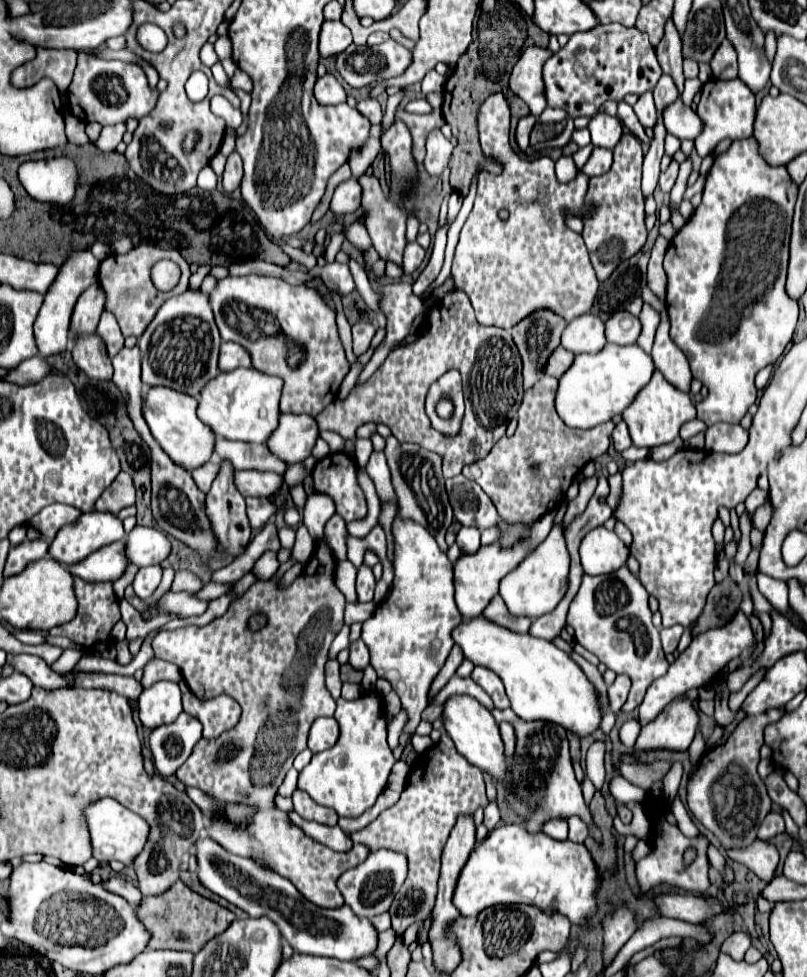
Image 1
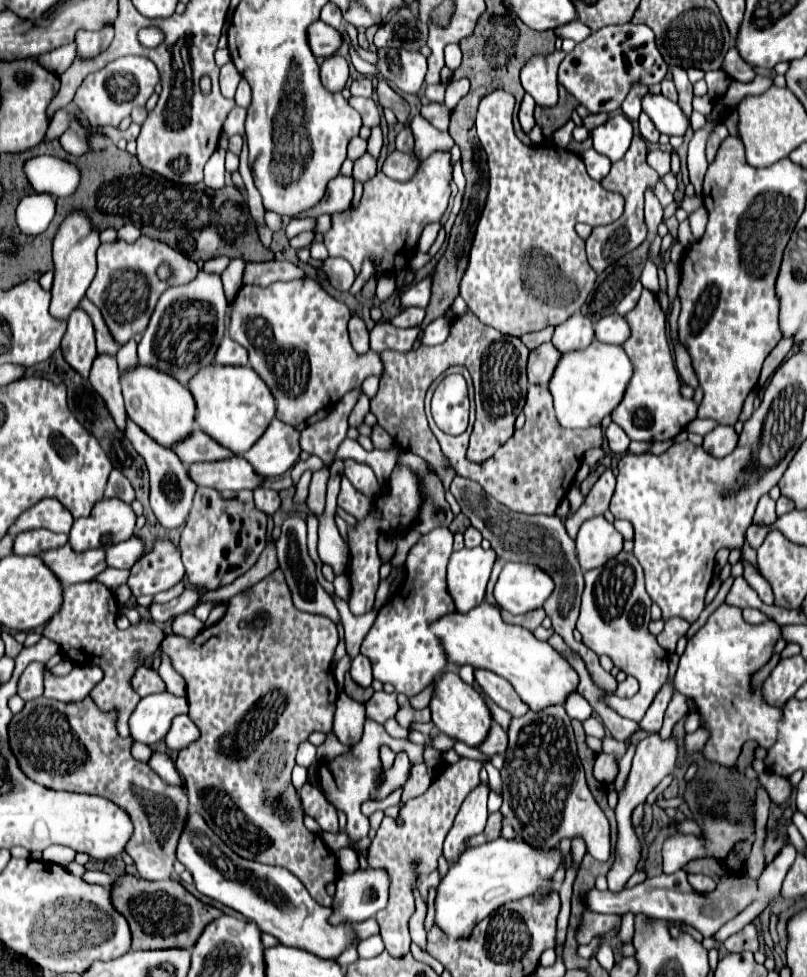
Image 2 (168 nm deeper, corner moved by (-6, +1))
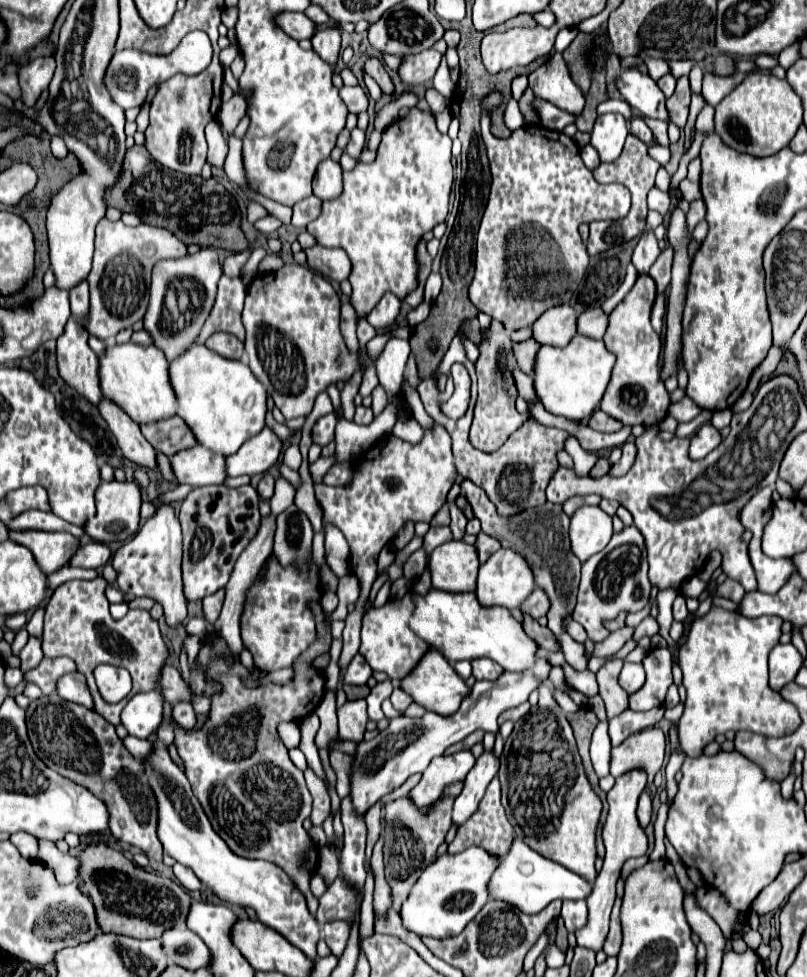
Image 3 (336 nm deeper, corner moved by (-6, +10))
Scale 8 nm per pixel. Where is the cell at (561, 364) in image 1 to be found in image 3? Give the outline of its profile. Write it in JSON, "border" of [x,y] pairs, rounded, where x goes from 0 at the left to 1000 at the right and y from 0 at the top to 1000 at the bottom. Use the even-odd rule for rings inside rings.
{"border":[[[652,347],[652,349],[647,349],[647,351],[637,351],[637,363],[639,363],[642,378],[647,378],[649,382],[659,384],[662,365],[664,365],[667,357],[669,357],[669,353],[667,353],[662,347]]]}

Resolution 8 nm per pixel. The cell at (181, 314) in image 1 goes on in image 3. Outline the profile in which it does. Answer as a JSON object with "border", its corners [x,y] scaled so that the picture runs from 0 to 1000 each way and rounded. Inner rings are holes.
{"border":[[[250,253],[240,261],[228,261],[221,265],[206,265],[193,269],[188,277],[186,310],[178,322],[178,335],[186,339],[191,353],[201,357],[208,367],[218,367],[245,345],[245,339],[250,337],[265,312],[268,292],[273,281],[275,281],[275,273],[270,269],[270,261],[260,253]],[[208,302],[216,302],[218,310],[208,308]]]}

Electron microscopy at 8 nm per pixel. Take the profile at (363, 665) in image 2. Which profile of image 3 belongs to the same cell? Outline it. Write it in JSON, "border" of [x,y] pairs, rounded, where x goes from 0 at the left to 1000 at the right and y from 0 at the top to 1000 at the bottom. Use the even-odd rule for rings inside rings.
{"border":[[[441,670],[441,675],[436,675],[436,679],[431,681],[426,689],[426,699],[429,701],[451,701],[458,693],[461,693],[461,685],[456,683],[456,679],[451,679],[449,670]]]}

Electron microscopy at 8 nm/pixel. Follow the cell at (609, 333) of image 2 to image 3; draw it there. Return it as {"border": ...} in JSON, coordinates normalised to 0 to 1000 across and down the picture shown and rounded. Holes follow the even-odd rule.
{"border":[[[743,314],[726,316],[714,327],[716,341],[734,345],[734,347],[746,347],[748,341],[751,341],[751,333],[753,333],[753,322]]]}

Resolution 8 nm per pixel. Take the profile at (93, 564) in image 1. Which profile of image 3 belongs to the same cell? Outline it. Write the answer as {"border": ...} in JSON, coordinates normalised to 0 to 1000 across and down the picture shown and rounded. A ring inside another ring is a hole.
{"border":[[[10,544],[12,552],[35,560],[47,574],[47,580],[59,589],[67,586],[69,582],[84,578],[87,570],[94,566],[99,560],[99,552],[94,552],[87,546],[79,544]]]}

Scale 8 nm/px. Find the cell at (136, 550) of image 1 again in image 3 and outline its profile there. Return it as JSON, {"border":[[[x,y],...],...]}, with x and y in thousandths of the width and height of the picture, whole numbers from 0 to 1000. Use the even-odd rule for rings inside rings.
{"border":[[[107,556],[89,568],[87,580],[104,580],[104,582],[121,582],[131,578],[139,570],[139,564],[129,556]]]}

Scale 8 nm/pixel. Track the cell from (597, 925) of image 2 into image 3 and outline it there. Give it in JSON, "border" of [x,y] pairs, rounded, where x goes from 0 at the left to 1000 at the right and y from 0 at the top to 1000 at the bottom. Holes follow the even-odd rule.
{"border":[[[699,922],[694,939],[699,941],[704,955],[711,955],[726,945],[726,922]]]}

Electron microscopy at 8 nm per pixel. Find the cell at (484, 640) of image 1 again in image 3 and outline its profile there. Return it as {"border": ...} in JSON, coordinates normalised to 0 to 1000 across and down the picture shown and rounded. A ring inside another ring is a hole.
{"border":[[[533,603],[528,609],[511,609],[513,615],[513,629],[508,634],[508,644],[523,654],[530,656],[533,662],[543,664],[560,681],[565,677],[585,677],[592,672],[605,672],[612,675],[625,687],[652,687],[662,681],[664,675],[664,664],[667,660],[649,648],[647,640],[632,629],[629,623],[625,621],[597,621],[590,613],[587,607],[553,607],[543,603]]]}

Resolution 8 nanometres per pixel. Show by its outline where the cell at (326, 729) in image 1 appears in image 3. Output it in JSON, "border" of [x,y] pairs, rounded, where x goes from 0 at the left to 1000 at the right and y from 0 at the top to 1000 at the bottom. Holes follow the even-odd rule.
{"border":[[[429,718],[419,726],[419,752],[426,758],[446,758],[451,754],[456,740],[456,730],[454,730],[454,718]]]}

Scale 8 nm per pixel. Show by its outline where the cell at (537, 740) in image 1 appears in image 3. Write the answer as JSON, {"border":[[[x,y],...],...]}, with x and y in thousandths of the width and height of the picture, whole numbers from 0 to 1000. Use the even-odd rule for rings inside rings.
{"border":[[[672,699],[667,707],[669,707],[667,722],[659,724],[644,738],[637,740],[637,748],[627,756],[625,769],[620,773],[622,783],[617,795],[622,801],[622,824],[644,861],[649,861],[654,867],[667,871],[672,877],[699,885],[714,896],[724,896],[724,900],[734,904],[741,896],[736,887],[739,881],[736,859],[739,859],[739,846],[741,846],[746,822],[724,793],[724,785],[714,767],[709,744],[699,728],[691,724],[691,720],[684,713],[684,701]]]}

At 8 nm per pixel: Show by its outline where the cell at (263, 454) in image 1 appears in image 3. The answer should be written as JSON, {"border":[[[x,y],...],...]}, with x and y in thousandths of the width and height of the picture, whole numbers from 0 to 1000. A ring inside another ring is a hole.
{"border":[[[223,427],[198,429],[198,433],[173,435],[173,441],[193,462],[208,468],[243,455],[238,441],[230,437],[230,433]]]}

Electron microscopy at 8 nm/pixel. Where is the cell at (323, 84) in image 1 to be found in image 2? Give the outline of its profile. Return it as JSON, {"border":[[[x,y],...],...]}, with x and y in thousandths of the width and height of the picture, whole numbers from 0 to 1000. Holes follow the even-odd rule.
{"border":[[[414,55],[397,68],[397,78],[401,90],[406,90],[409,94],[424,94],[431,84],[431,63],[424,57]]]}

